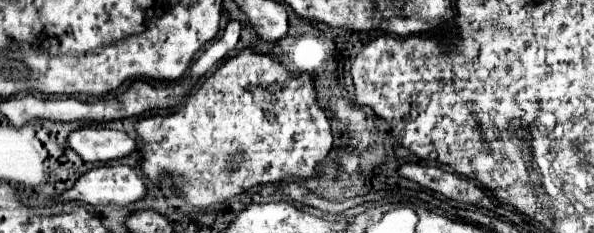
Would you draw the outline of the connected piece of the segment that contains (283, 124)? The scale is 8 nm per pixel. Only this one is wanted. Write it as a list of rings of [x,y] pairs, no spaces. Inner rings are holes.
[[[249,49],[217,69],[195,95],[185,99],[179,111],[145,117],[135,129],[143,141],[143,173],[153,181],[161,173],[173,175],[183,197],[195,207],[230,200],[253,185],[283,181],[289,175],[313,177],[315,165],[333,147],[331,125],[325,111],[317,105],[311,77],[293,77],[271,55],[257,55]]]

